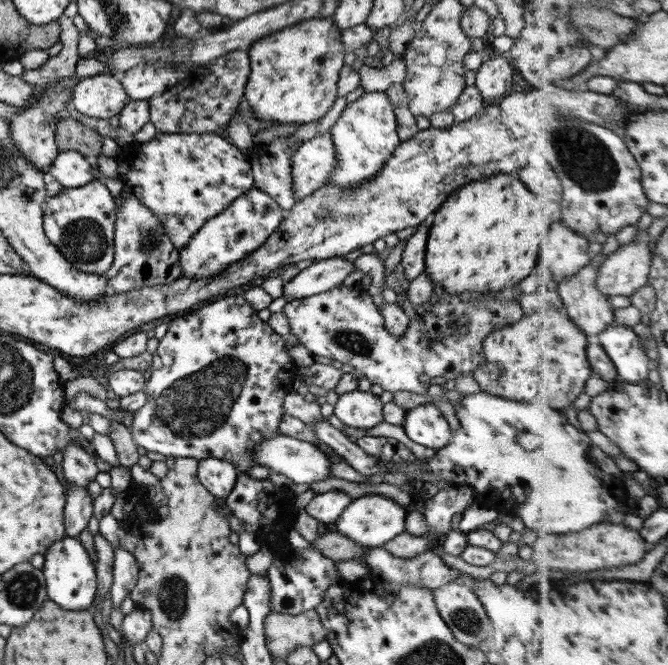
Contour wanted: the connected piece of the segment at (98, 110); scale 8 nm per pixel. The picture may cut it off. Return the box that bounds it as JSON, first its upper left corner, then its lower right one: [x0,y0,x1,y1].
[71,74,130,121]

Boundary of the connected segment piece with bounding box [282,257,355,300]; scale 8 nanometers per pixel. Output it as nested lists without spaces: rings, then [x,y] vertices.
[[[341,257],[315,261],[285,283],[282,297],[301,299],[332,290],[354,271],[354,263]]]

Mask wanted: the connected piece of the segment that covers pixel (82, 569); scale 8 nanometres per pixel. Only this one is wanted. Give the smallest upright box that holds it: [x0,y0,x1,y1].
[43,536,97,610]

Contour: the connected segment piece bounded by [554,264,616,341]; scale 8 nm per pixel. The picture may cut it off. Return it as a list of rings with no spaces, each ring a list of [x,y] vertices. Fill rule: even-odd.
[[[588,265],[583,268],[578,274],[565,278],[559,284],[559,292],[554,299],[562,303],[566,310],[572,315],[572,318],[584,329],[584,332],[592,338],[597,340],[606,329],[614,324],[616,318],[615,308],[613,307],[611,296],[604,294],[604,291],[599,287],[599,271],[600,267],[595,265]]]

